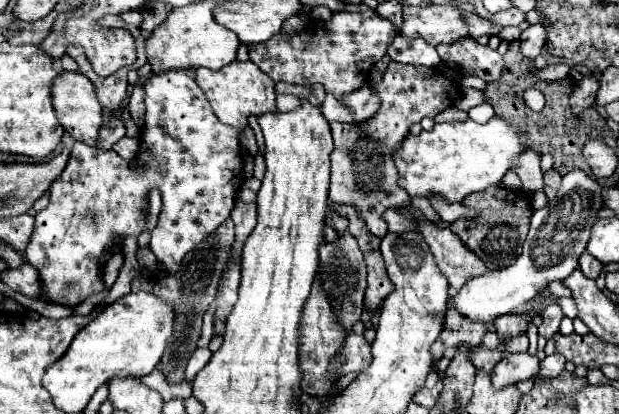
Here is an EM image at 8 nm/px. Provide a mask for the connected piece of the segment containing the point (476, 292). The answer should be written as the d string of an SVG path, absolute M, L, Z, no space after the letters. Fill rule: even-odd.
M573 169L567 175L563 175L555 199L551 199L547 207L533 213L529 235L523 243L523 251L517 257L517 261L511 267L501 269L499 273L491 271L491 275L471 279L471 283L467 283L467 287L463 287L453 297L457 311L461 315L467 315L469 319L489 323L503 313L517 313L551 281L567 279L567 275L571 275L579 267L579 255L587 247L591 227L601 207L603 207L603 185L597 179L593 179L581 169Z

